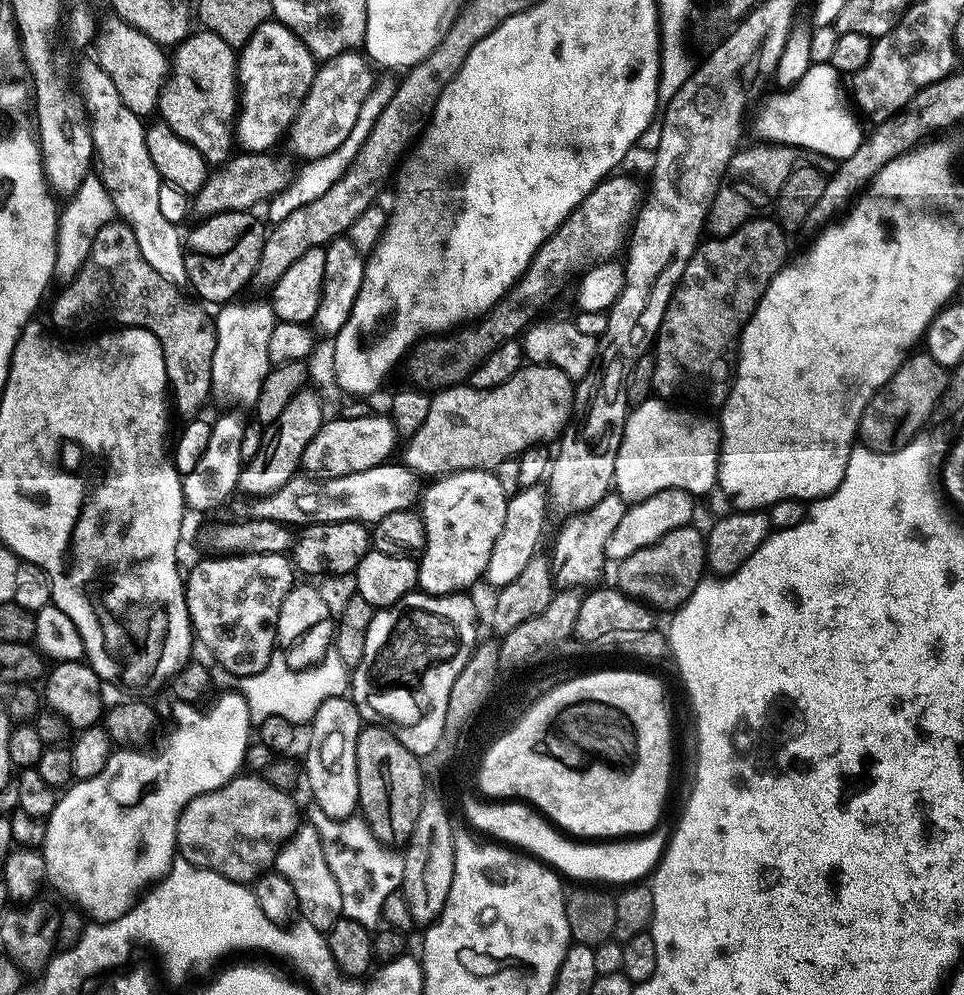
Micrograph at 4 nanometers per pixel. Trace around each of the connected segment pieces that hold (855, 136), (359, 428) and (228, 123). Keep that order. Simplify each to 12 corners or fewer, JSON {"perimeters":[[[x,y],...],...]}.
{"perimeters":[[[831,63],[812,64],[756,116],[759,139],[829,156],[862,131]],[[387,415],[325,419],[300,468],[317,480],[385,463]],[[193,31],[158,116],[209,165],[234,148],[237,53]]]}

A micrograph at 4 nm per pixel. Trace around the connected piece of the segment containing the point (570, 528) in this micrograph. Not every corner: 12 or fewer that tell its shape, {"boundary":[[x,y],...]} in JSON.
{"boundary":[[609,494],[569,516],[550,555],[557,589],[584,590],[606,565],[625,507]]}

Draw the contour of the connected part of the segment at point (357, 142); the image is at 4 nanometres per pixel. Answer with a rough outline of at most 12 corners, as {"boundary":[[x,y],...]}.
{"boundary":[[374,86],[337,150],[301,163],[267,201],[272,224],[320,198],[348,171],[393,98]]}

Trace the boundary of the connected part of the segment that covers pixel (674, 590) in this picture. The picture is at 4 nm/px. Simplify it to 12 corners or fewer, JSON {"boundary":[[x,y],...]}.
{"boundary":[[670,530],[615,565],[615,587],[679,609],[706,576],[706,536]]}

